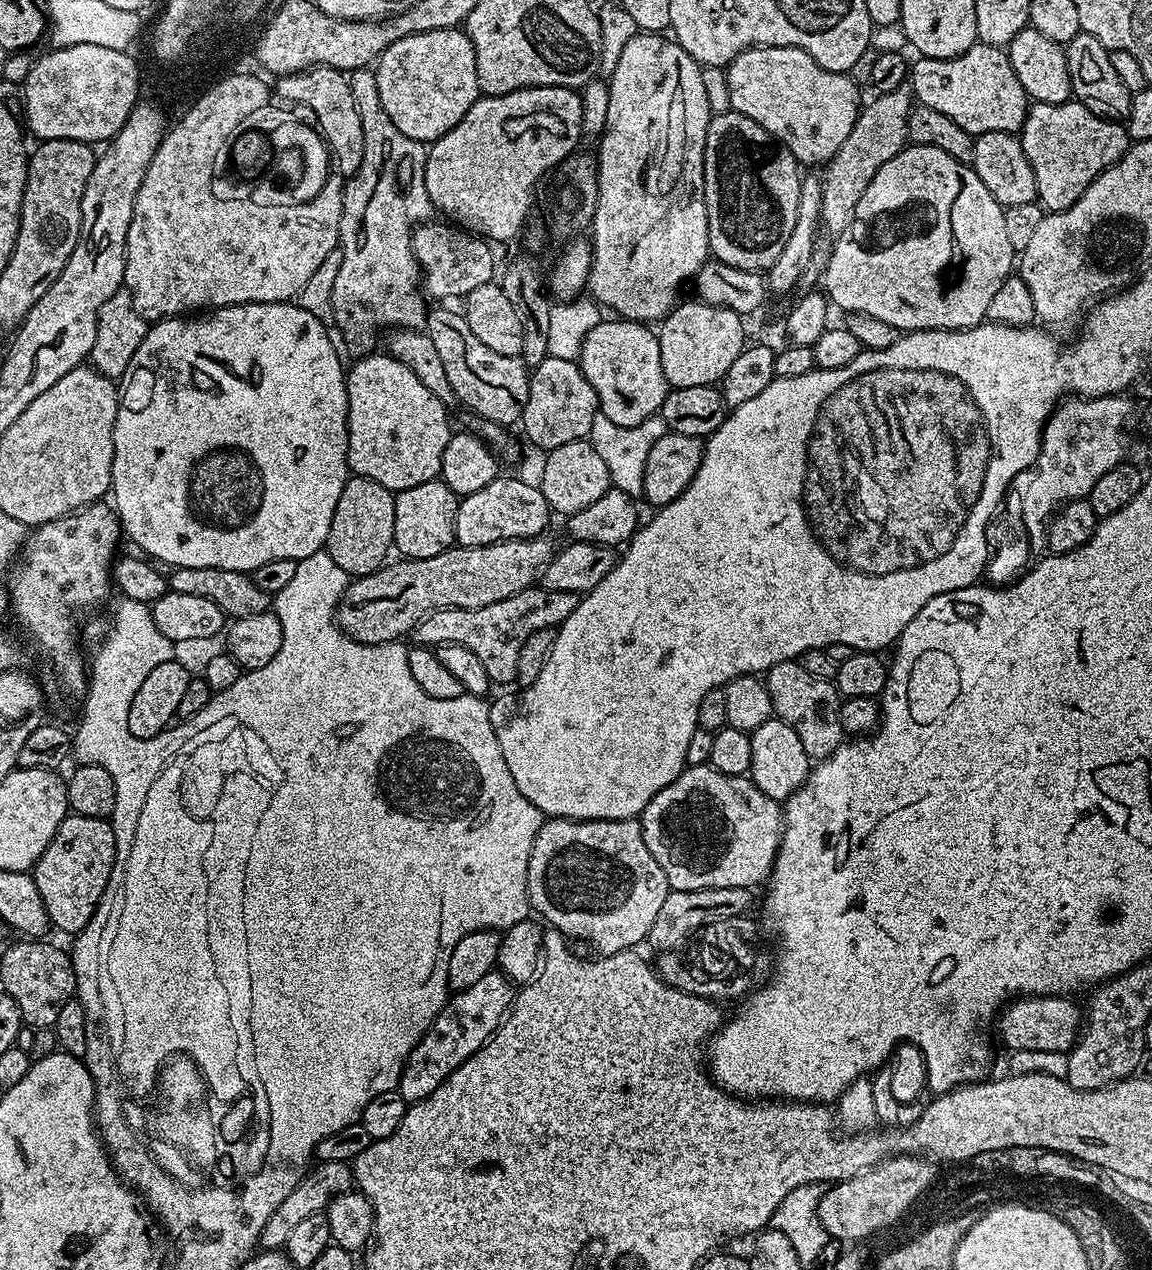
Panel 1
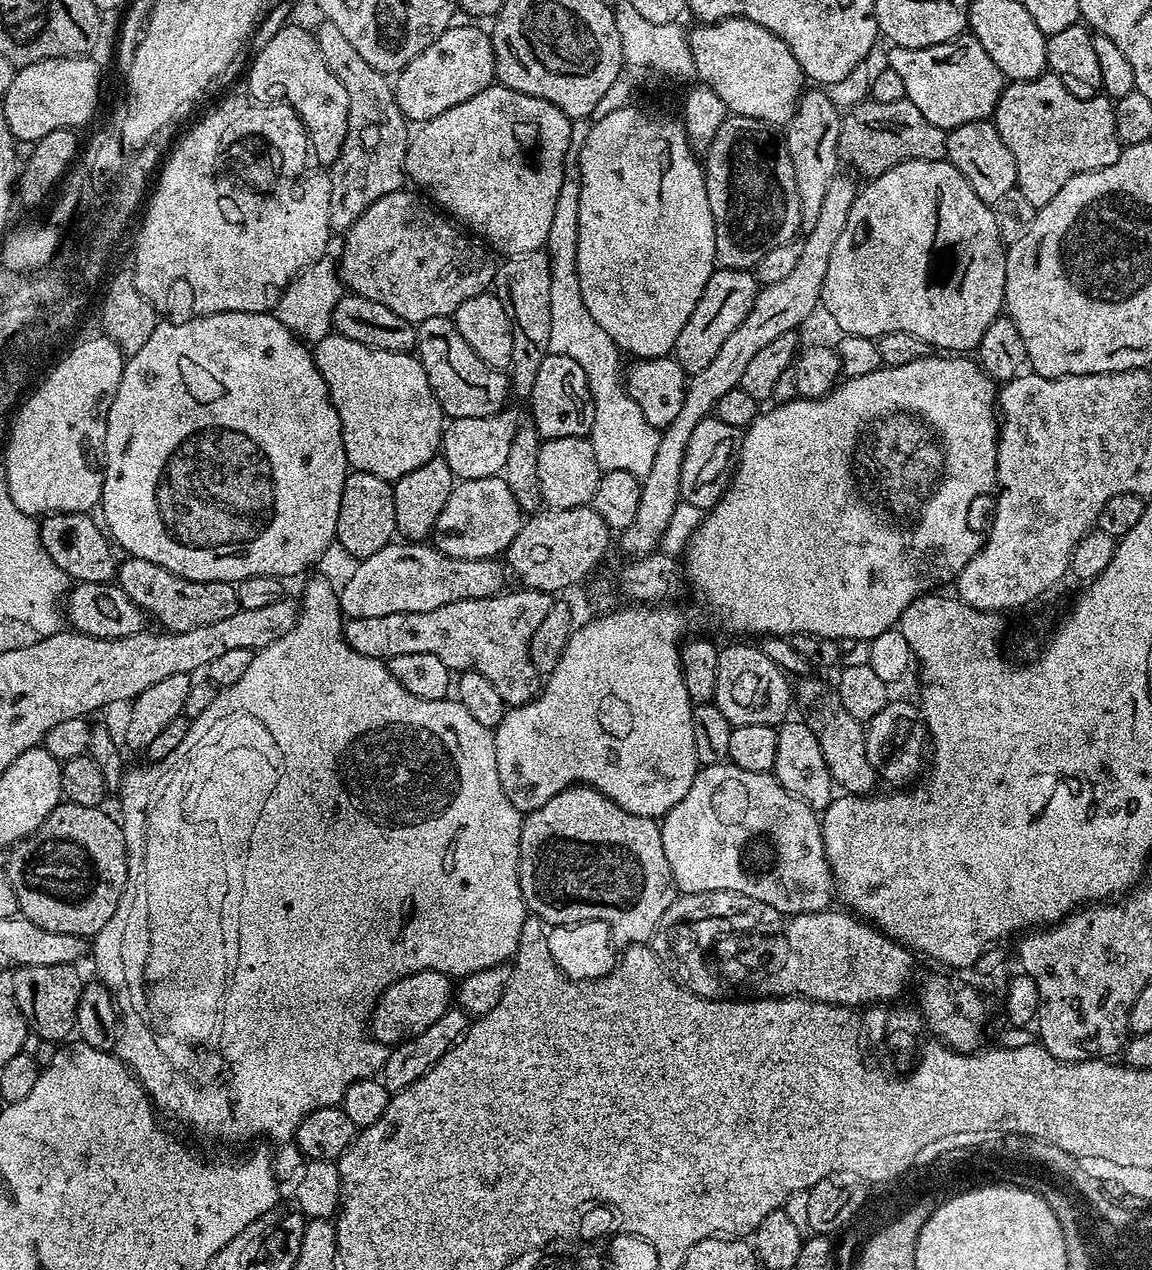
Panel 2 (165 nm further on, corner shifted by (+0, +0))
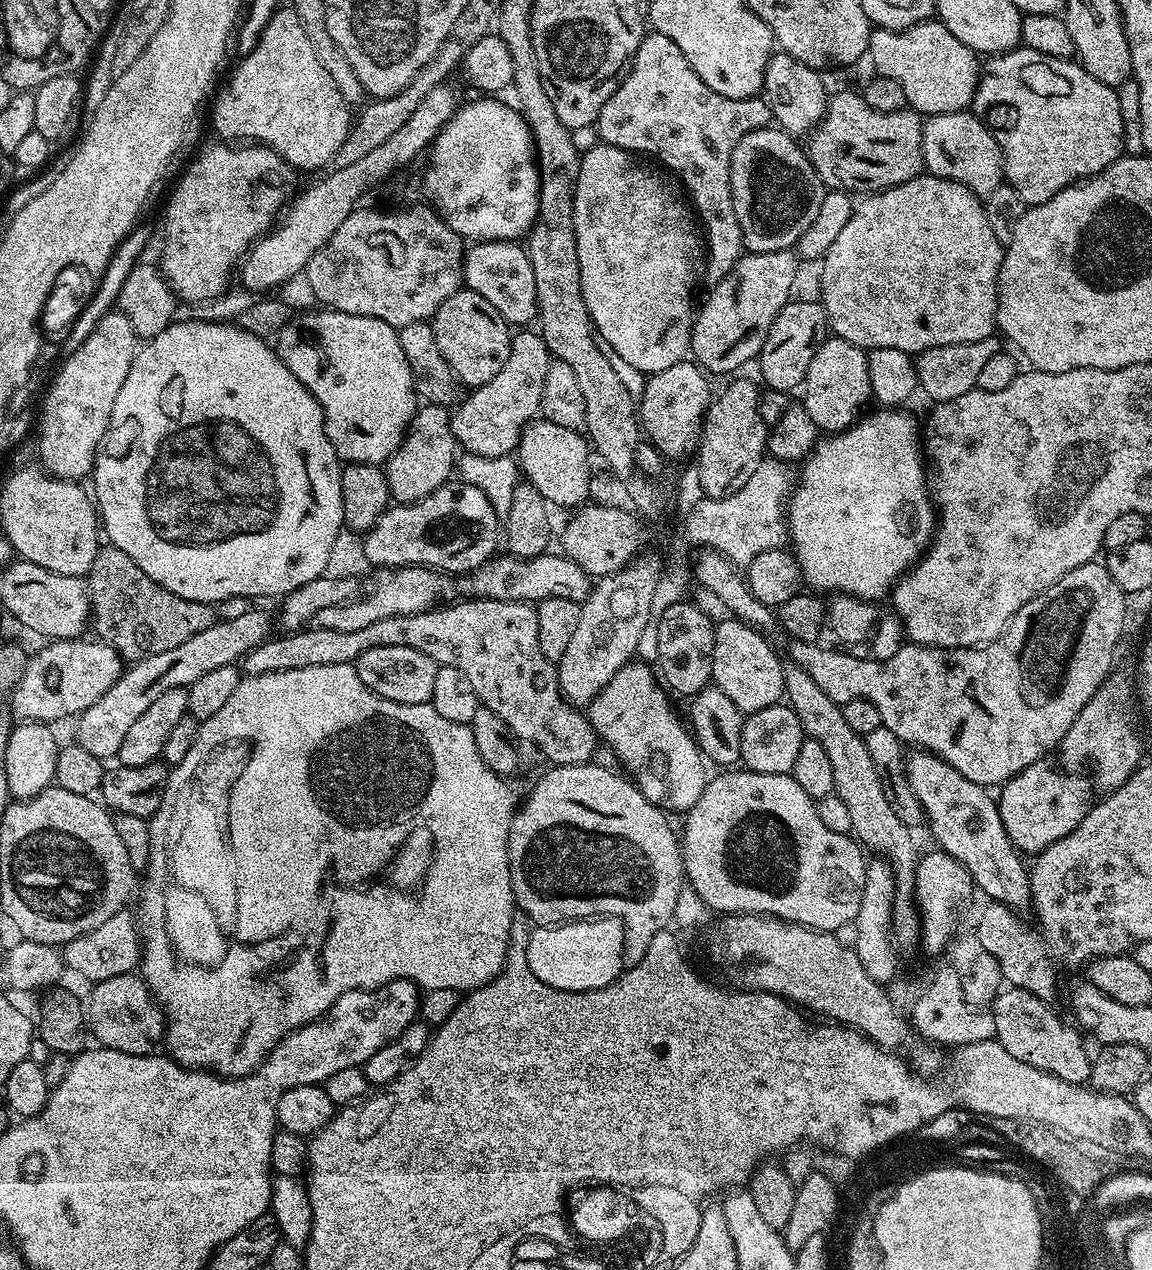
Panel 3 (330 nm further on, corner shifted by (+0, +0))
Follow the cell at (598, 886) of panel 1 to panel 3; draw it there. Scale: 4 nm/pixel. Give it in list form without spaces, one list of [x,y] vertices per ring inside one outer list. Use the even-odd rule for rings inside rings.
[[[589,762],[586,764],[557,764],[549,767],[548,773],[532,788],[528,797],[523,797],[522,803],[517,807],[512,817],[510,838],[508,839],[508,861],[510,862],[510,878],[512,879],[512,897],[516,900],[516,907],[528,917],[533,925],[562,925],[569,921],[586,920],[589,918],[616,916],[624,924],[624,968],[633,968],[642,962],[642,954],[650,946],[654,934],[673,923],[676,914],[678,894],[686,886],[684,874],[684,853],[678,832],[672,829],[669,813],[663,808],[654,806],[642,794],[642,790],[627,775],[615,772],[604,764]]]

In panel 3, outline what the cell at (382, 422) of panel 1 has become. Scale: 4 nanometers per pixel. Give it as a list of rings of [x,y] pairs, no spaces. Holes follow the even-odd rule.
[[[319,310],[296,314],[275,337],[274,347],[282,362],[314,394],[324,411],[326,438],[341,461],[349,464],[383,465],[398,450],[408,432],[408,423],[418,407],[416,387],[412,384],[410,362],[402,354],[400,333],[378,318],[351,316],[345,312]]]

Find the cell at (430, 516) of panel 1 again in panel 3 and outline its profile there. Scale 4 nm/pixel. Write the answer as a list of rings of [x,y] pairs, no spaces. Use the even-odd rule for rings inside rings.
[[[421,403],[408,423],[404,441],[383,465],[388,495],[396,504],[417,504],[422,498],[434,494],[434,490],[449,483],[457,464],[458,445],[452,433],[449,409],[437,404]]]

